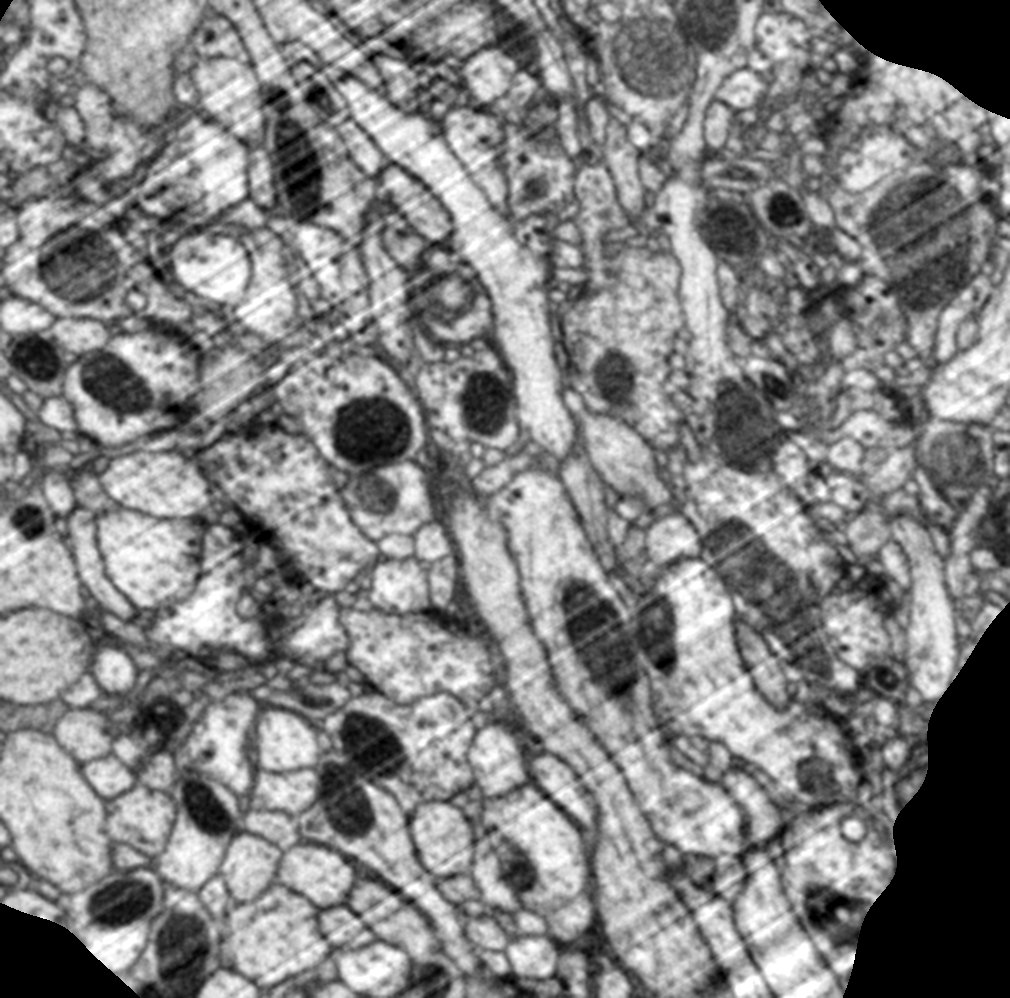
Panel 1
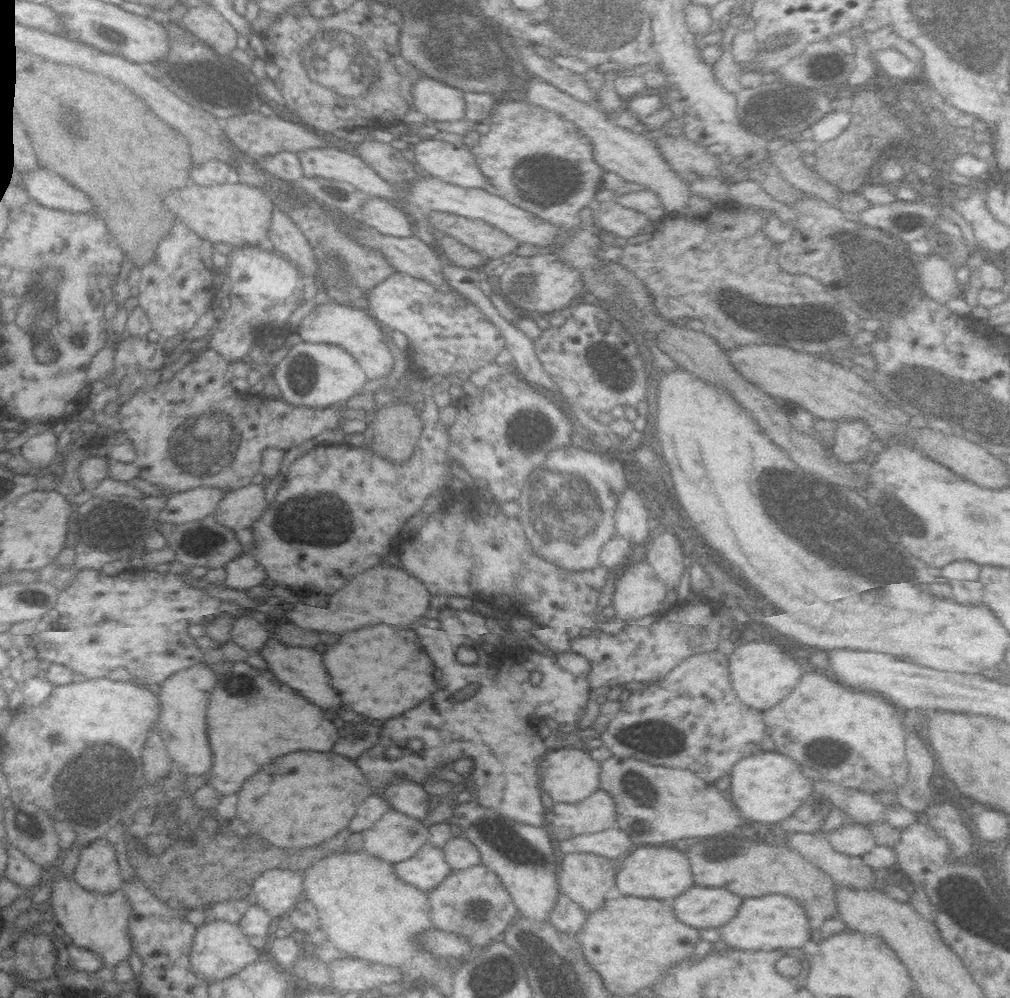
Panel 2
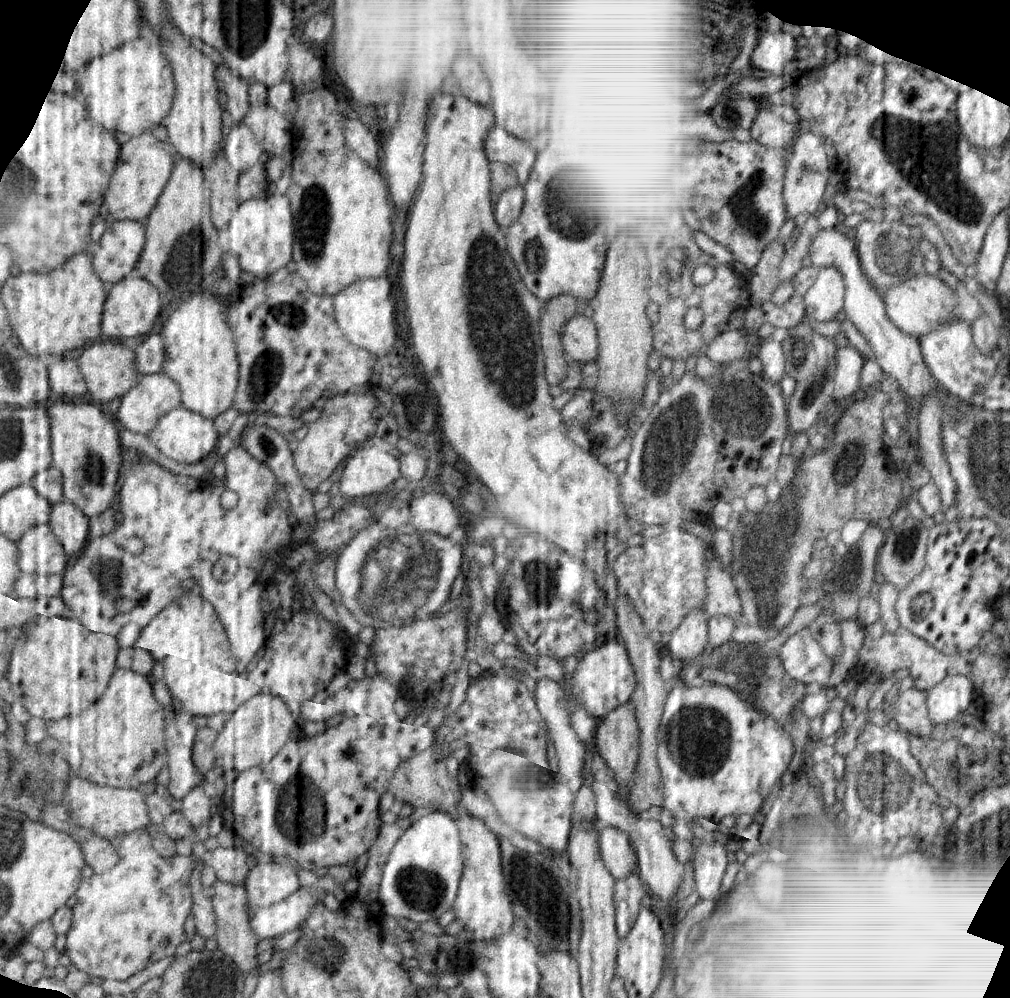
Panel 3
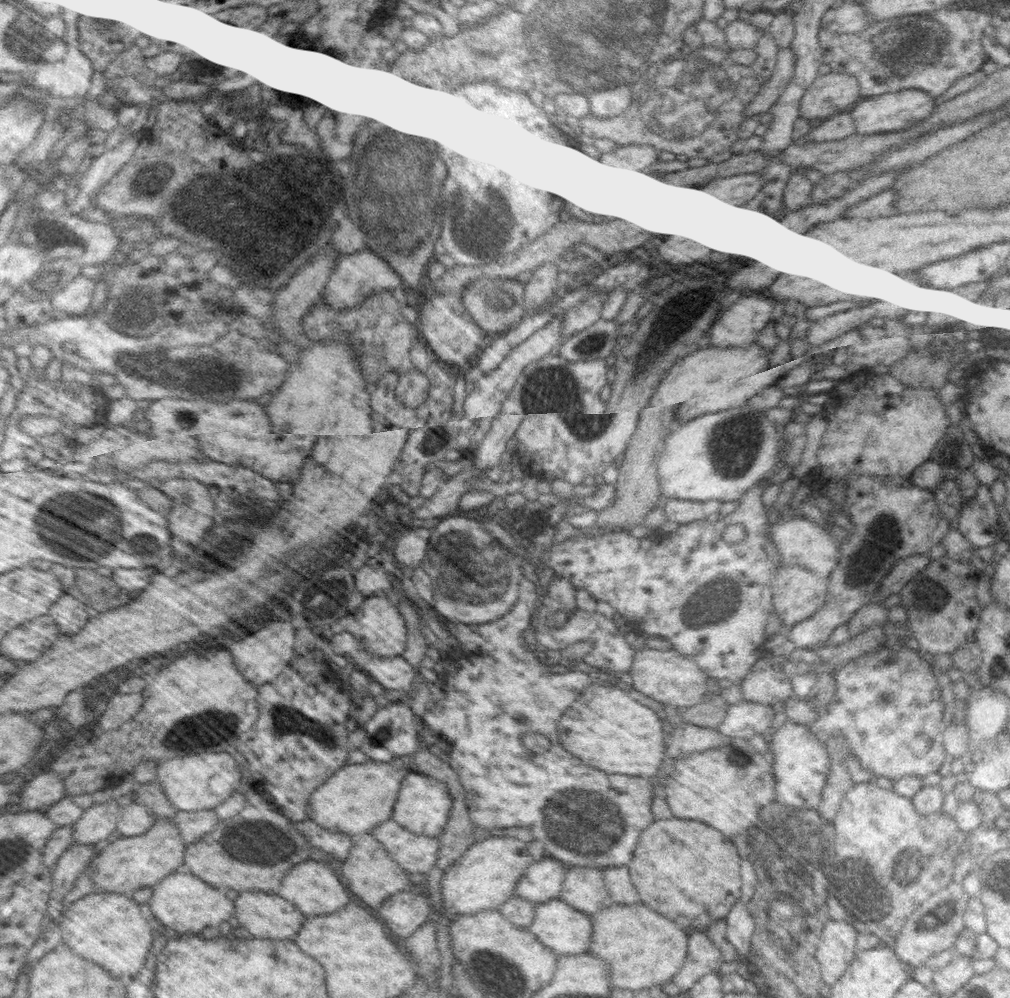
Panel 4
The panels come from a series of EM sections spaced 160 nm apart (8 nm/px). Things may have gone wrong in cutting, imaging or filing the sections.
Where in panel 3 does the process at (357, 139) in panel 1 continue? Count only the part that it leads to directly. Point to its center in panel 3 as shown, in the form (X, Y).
(618, 857)

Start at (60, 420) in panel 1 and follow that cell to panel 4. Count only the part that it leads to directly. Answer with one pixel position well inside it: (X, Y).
(890, 522)

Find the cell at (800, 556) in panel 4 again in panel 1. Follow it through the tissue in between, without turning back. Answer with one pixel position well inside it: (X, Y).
(16, 315)

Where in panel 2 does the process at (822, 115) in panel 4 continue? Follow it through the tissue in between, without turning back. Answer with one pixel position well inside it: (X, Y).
(207, 24)

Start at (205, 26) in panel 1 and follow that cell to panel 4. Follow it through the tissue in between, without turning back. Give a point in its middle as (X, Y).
(881, 205)

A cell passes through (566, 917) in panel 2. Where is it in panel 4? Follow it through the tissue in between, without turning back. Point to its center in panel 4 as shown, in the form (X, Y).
(406, 912)

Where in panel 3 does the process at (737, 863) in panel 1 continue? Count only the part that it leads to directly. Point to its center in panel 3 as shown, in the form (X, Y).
(473, 85)

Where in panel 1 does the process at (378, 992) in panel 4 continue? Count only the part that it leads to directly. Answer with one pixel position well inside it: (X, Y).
(270, 939)

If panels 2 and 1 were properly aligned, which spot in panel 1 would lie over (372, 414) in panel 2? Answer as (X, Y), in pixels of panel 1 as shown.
(231, 335)

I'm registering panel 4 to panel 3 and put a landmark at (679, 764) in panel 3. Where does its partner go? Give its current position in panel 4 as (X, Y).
(506, 228)

